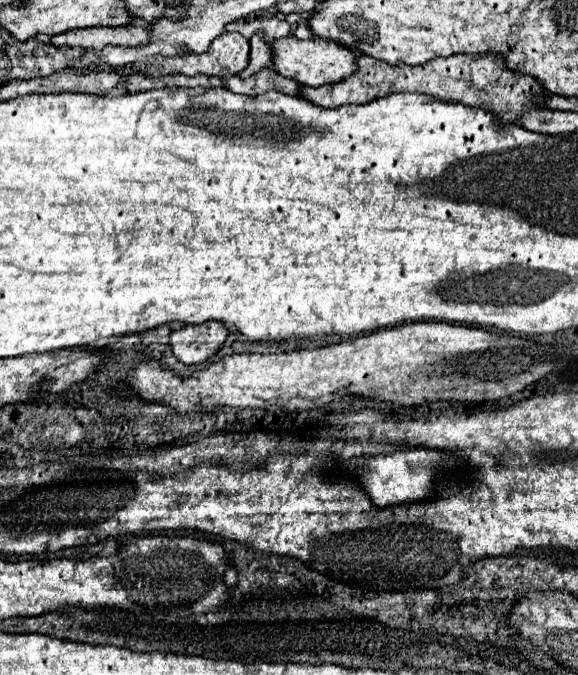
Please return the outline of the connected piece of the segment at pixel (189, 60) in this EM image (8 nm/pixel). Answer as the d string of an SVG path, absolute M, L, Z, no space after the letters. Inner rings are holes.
M224 32L220 34L212 46L208 48L208 52L200 54L200 56L176 56L176 58L168 58L164 60L164 56L156 56L156 60L148 60L146 64L142 64L142 74L144 76L152 76L152 78L160 78L160 76L170 76L170 74L186 74L186 76L196 76L196 74L206 74L206 76L232 76L242 72L250 58L250 44L248 40L238 34L238 32Z

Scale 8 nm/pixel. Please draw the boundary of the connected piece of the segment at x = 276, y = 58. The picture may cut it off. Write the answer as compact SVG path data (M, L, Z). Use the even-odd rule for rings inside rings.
M288 36L288 38L274 40L270 48L272 48L272 64L276 72L304 86L332 84L348 78L352 70L356 70L356 58L352 56L352 52L332 40L322 40L322 38L300 40L296 36Z

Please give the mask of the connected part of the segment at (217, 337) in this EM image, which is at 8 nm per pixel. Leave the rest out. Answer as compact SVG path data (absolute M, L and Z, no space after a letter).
M204 322L198 326L182 326L170 334L174 356L184 364L200 364L210 360L224 344L228 330L222 322Z

